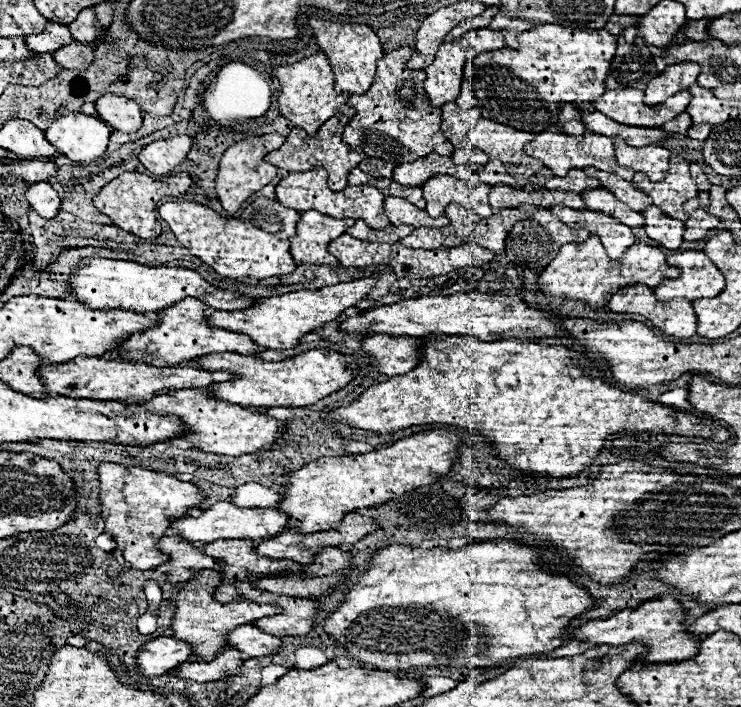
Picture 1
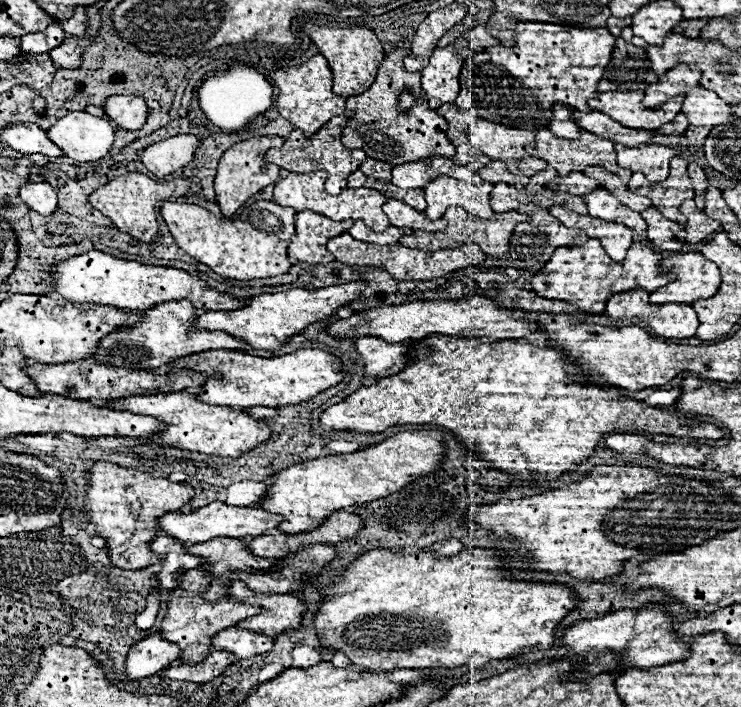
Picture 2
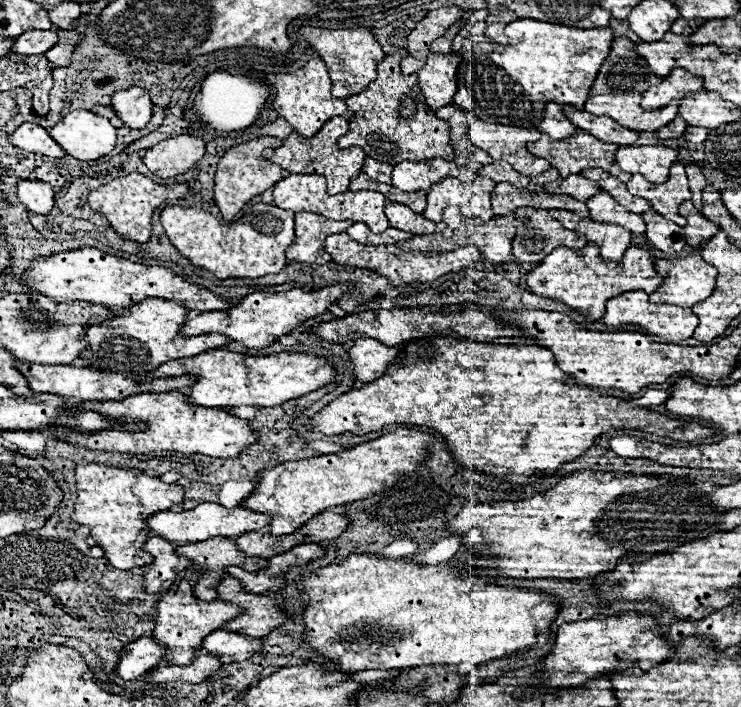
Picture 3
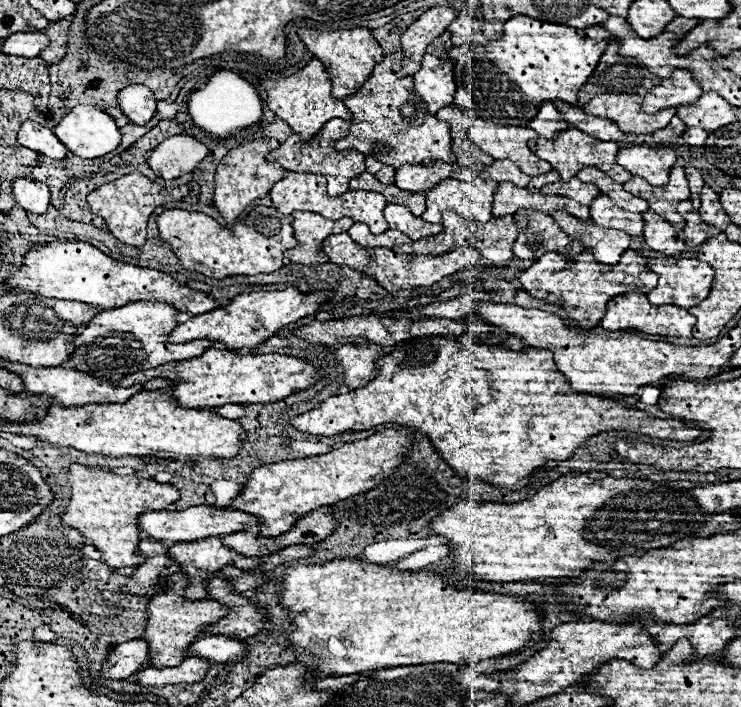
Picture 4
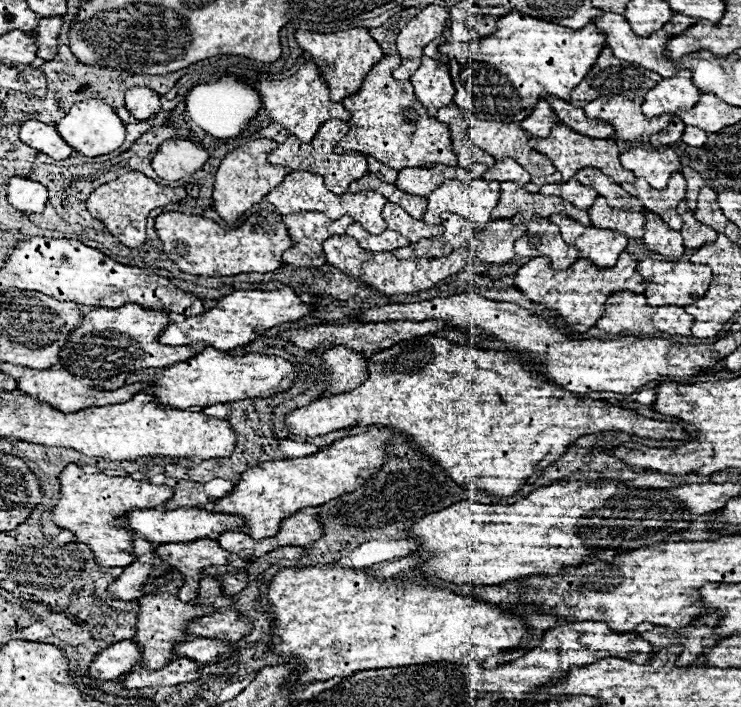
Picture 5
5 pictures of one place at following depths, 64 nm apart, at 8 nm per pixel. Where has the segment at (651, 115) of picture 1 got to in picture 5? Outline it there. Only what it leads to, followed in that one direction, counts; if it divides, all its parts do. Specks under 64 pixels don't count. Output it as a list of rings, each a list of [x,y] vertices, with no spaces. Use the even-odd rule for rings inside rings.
[[[610,96],[610,98],[596,98],[584,106],[588,118],[602,120],[610,124],[616,132],[614,138],[622,138],[624,142],[636,142],[642,136],[652,136],[664,130],[670,124],[672,116],[658,116],[646,120],[640,112],[642,100],[632,100],[624,96]]]

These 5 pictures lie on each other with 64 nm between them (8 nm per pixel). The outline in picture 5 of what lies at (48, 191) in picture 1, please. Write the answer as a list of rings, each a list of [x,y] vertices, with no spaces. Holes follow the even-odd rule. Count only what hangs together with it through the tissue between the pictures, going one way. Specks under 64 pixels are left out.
[[[16,176],[8,182],[8,202],[24,214],[40,214],[48,202],[48,190],[40,182]]]

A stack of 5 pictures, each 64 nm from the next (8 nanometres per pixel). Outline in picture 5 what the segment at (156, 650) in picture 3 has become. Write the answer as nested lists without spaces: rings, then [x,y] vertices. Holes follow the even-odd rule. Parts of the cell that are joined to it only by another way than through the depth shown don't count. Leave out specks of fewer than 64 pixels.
[[[132,640],[116,642],[94,656],[88,666],[88,676],[94,680],[118,680],[122,674],[132,672],[140,662],[140,648]]]

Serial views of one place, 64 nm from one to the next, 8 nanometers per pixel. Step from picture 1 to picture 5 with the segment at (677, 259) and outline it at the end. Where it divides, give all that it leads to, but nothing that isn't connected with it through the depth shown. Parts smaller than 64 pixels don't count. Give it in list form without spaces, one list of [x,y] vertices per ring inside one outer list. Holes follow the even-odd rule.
[[[640,260],[638,262],[638,272],[642,276],[642,284],[646,286],[644,296],[650,306],[684,306],[692,304],[696,298],[702,298],[710,286],[712,280],[712,270],[702,264],[692,264],[692,262],[662,262],[662,260]]]

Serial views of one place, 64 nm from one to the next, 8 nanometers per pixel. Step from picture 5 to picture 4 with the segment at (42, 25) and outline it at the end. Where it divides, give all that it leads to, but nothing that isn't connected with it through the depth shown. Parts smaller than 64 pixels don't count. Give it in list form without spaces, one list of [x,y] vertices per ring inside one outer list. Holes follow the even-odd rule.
[[[60,20],[60,22],[50,22],[42,32],[48,36],[48,48],[44,48],[44,52],[40,52],[40,58],[46,62],[58,62],[64,54],[66,54],[66,34],[68,34],[68,20]]]

